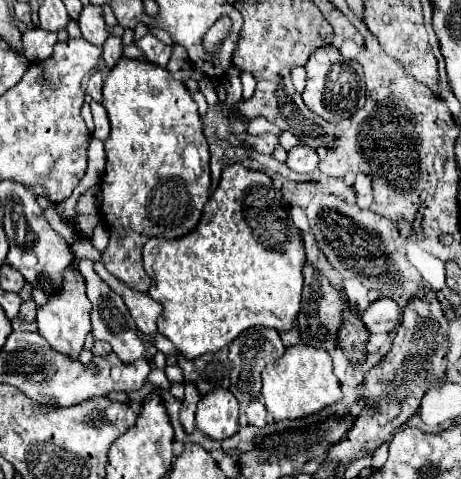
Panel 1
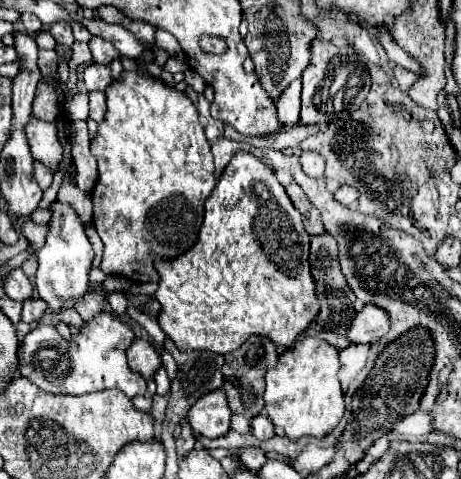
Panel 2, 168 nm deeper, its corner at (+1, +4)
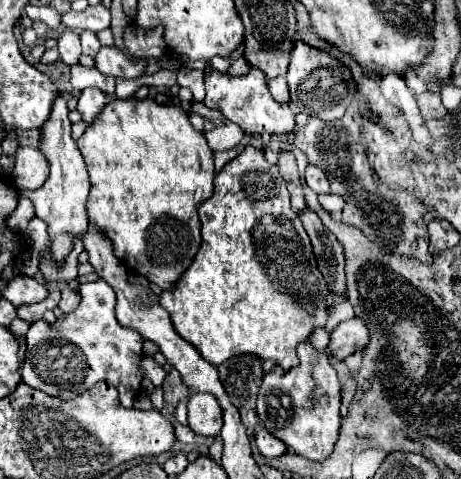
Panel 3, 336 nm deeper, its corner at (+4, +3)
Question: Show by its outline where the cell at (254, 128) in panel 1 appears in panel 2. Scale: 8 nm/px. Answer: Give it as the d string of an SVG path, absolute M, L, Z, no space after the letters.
M293 81L289 83L289 87L283 91L276 102L277 115L279 119L283 119L281 123L287 125L287 123L293 123L299 119L299 97L301 97L301 81Z

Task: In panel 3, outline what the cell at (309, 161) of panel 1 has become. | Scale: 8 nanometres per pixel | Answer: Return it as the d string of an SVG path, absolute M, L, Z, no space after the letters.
M308 164L308 168L306 168L306 184L308 184L316 194L328 194L328 192L330 192L326 174L324 174L318 166L312 166L312 164Z

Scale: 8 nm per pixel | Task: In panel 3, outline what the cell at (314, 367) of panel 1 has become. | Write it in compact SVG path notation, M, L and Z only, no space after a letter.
M306 340L298 344L300 364L292 370L276 366L262 380L258 394L258 416L262 426L282 440L294 454L308 460L324 460L332 454L340 430L340 382L328 354L316 352Z

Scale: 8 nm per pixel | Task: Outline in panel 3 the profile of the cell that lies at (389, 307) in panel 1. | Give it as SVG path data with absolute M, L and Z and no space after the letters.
M354 316L346 322L340 322L332 334L330 334L330 352L338 358L346 358L358 350L364 350L366 344L370 342L370 332L368 326L362 318Z

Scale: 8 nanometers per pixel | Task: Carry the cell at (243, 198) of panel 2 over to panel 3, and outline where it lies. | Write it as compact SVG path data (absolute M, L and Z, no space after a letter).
M246 146L240 156L236 156L236 160L228 162L214 178L214 194L200 204L198 208L198 214L200 214L200 222L202 222L202 244L200 244L200 250L192 262L192 266L180 276L180 280L174 284L172 290L164 290L160 294L160 304L168 310L170 314L170 320L176 328L176 332L186 340L190 342L210 364L218 366L222 364L224 360L236 356L236 354L256 354L260 356L262 360L276 360L284 370L288 368L294 368L298 364L298 356L296 356L296 346L304 340L310 338L312 330L314 328L320 328L326 324L328 320L328 290L326 290L326 284L322 280L322 274L318 272L318 266L316 266L316 258L312 254L312 246L310 246L310 240L308 240L308 234L306 230L302 228L302 222L298 218L298 214L292 212L292 206L290 206L290 192L286 188L286 182L284 178L278 174L278 168L276 166L270 166L268 160L264 158L262 152L258 152L254 146Z

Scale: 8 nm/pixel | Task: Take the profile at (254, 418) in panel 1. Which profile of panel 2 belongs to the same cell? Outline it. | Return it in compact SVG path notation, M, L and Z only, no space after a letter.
M257 415L251 421L251 429L253 429L253 435L257 439L261 439L261 441L267 441L267 439L275 437L275 427L273 427L273 423L265 415Z

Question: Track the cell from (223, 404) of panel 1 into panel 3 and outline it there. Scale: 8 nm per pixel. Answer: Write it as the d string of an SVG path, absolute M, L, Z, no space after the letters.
M192 394L188 400L190 428L208 438L216 438L222 428L222 408L212 394Z

